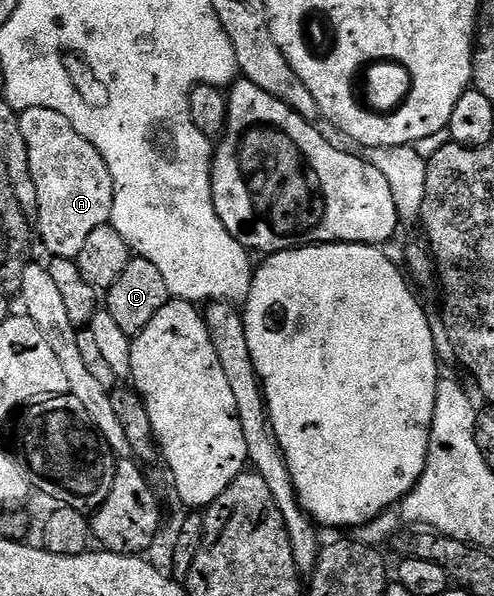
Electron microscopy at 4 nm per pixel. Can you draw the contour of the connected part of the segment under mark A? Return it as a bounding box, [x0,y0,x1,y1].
[19,107,115,258]

